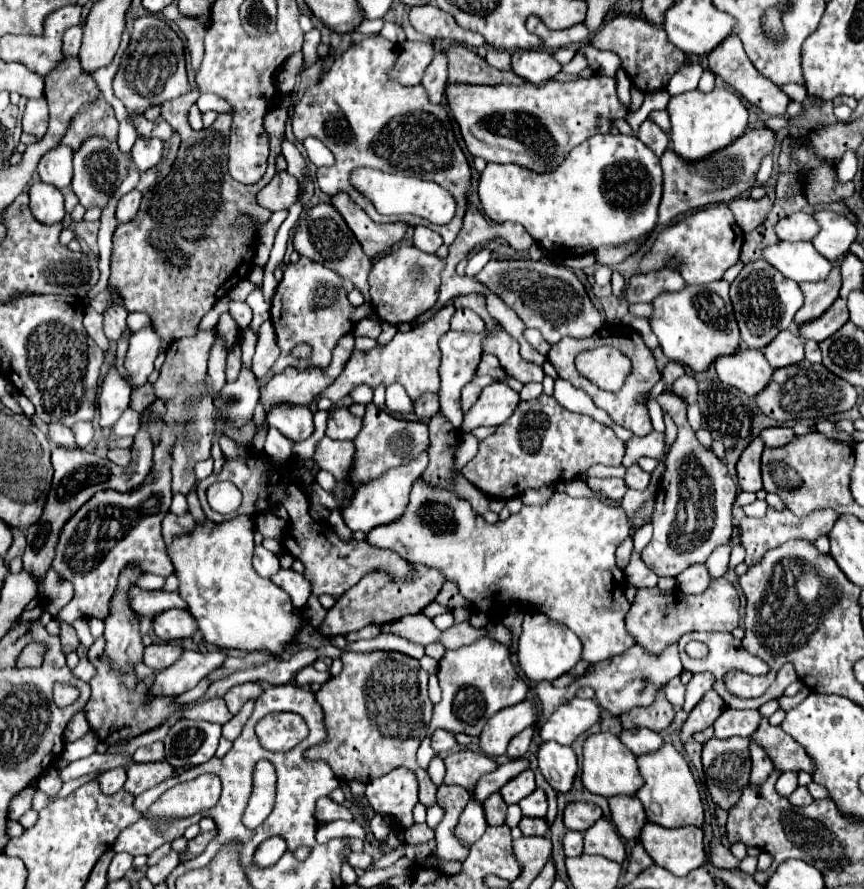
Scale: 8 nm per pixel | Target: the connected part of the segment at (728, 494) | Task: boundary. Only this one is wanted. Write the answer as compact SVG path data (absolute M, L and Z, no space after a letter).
M662 393L658 403L668 411L678 427L676 443L666 455L666 473L658 483L654 507L654 537L644 549L644 563L658 577L678 577L684 569L696 563L706 563L710 553L726 545L734 531L732 503L736 499L736 483L726 465L700 441L686 419L688 403L676 393Z

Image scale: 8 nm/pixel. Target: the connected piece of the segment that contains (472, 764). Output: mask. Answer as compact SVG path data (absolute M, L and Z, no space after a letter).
M458 751L452 753L444 759L446 763L446 775L444 775L444 783L446 785L460 785L464 789L474 789L478 779L486 773L492 773L498 763L484 755L484 753L476 753L476 751Z

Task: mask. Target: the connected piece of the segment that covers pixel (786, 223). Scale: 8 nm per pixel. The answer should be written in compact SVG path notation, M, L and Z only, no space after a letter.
M794 213L776 225L776 235L782 241L812 241L818 231L820 225L810 213Z

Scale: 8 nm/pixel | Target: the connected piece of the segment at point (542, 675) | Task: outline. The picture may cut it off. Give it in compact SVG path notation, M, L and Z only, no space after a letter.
M526 613L522 623L522 635L518 641L518 665L522 671L532 679L534 683L540 681L554 681L562 677L564 673L572 671L576 663L582 659L582 643L578 635L566 625L558 625L554 621L548 621L548 617L542 617L542 613Z

